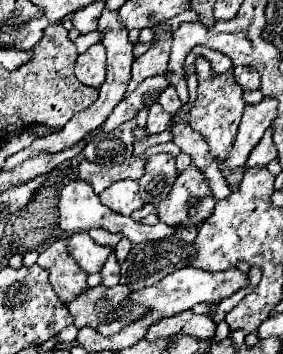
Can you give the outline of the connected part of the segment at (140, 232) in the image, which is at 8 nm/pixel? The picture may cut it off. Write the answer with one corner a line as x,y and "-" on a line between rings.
72,181
70,185
66,185
60,193
60,201
58,201
58,209
60,209
60,229
68,231
68,233
76,233
76,231
90,231
94,227
102,227
108,229
112,233
122,233
126,239
130,239
132,243
142,243
142,241
156,241
162,237
170,237
172,233
176,233
176,227
170,227
166,223
158,223
158,225
142,225
138,221
134,221
132,217
124,217
120,213
114,213
112,209
104,207
98,199
98,195
94,193
92,185
86,181

